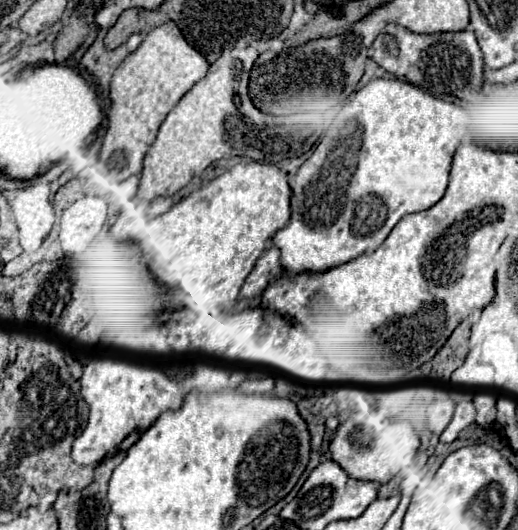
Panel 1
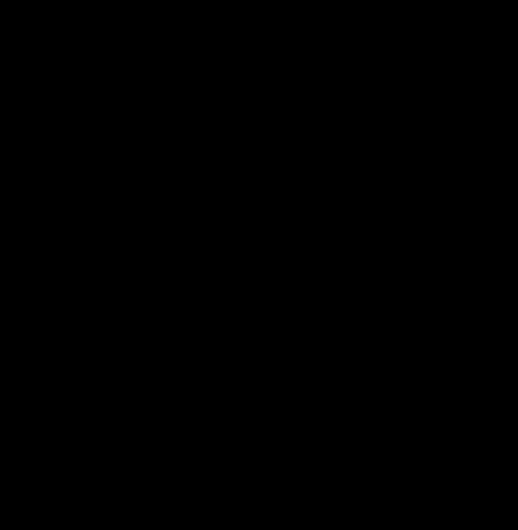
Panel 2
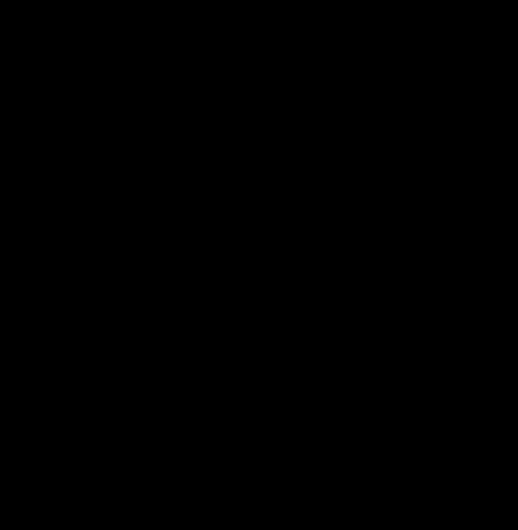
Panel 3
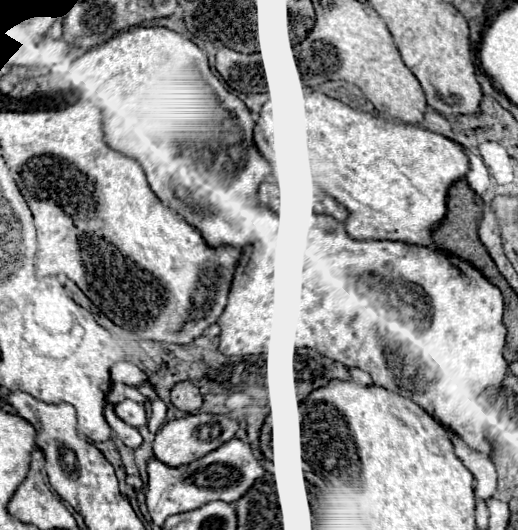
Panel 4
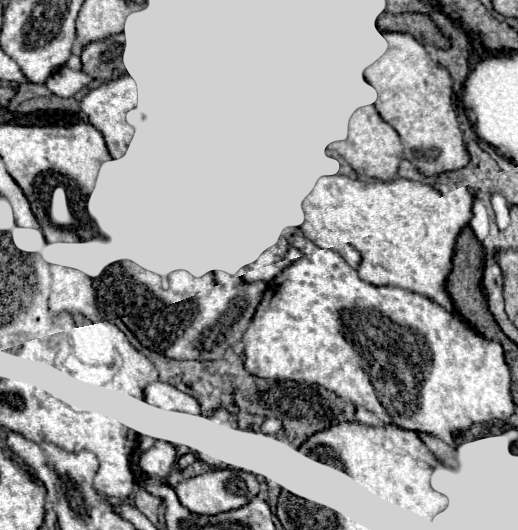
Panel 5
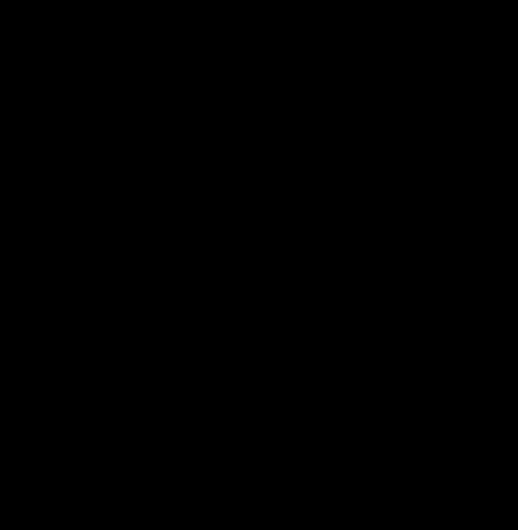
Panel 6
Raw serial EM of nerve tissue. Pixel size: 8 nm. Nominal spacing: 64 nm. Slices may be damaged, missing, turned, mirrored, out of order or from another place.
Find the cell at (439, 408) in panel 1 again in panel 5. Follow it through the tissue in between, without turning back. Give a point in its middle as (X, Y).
(159, 461)

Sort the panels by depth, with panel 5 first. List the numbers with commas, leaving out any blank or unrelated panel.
5, 4, 1

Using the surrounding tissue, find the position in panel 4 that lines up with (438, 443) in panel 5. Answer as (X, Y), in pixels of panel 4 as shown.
(447, 428)

